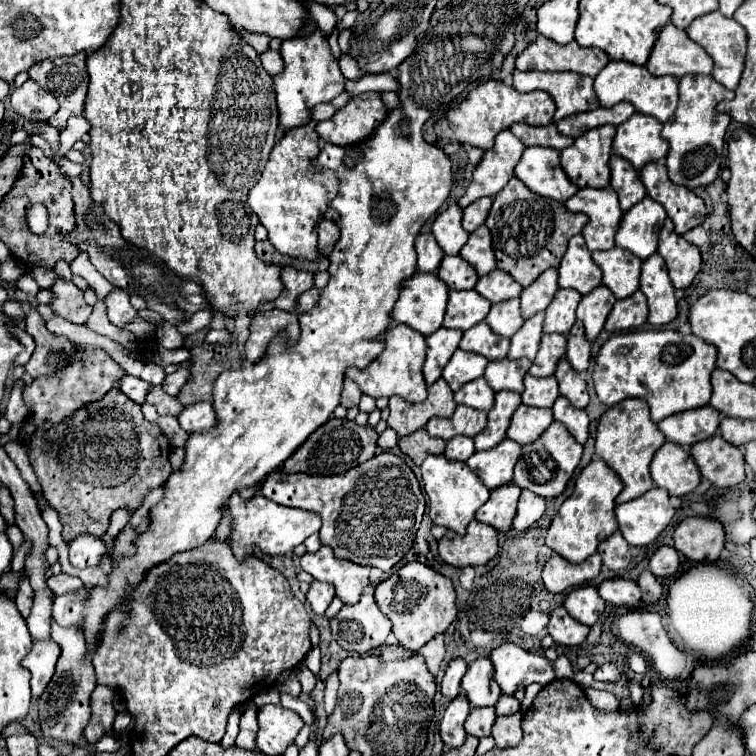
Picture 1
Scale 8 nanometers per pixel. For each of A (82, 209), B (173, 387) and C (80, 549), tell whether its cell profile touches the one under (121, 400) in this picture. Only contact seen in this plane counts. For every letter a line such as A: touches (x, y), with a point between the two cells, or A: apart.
A: apart
B: apart
C: touches (83, 534)

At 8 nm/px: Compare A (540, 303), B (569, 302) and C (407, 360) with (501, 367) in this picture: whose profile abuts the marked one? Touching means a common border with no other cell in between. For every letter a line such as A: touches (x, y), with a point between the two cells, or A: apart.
A: apart
B: apart
C: apart

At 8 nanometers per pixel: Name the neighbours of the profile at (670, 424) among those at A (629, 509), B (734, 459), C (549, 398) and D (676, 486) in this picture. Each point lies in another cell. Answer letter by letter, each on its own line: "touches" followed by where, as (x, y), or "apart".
A: apart
B: touches (703, 440)
C: apart
D: touches (677, 444)

